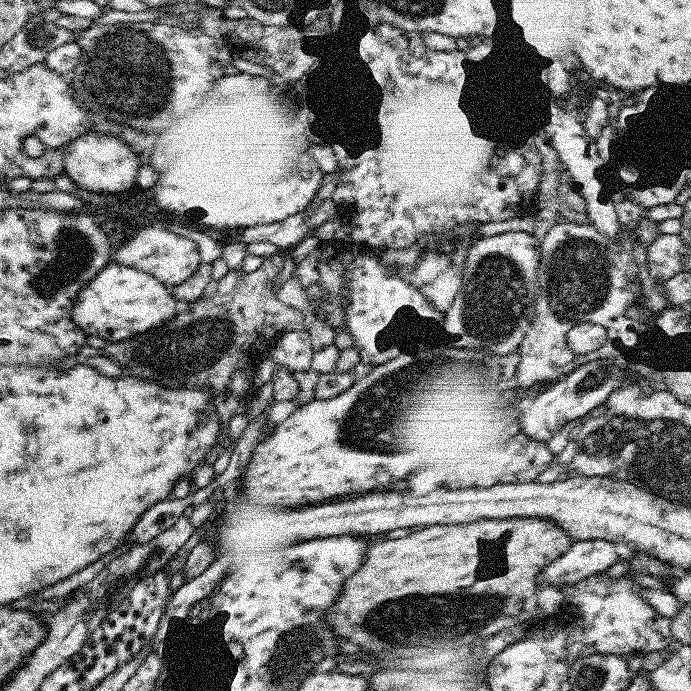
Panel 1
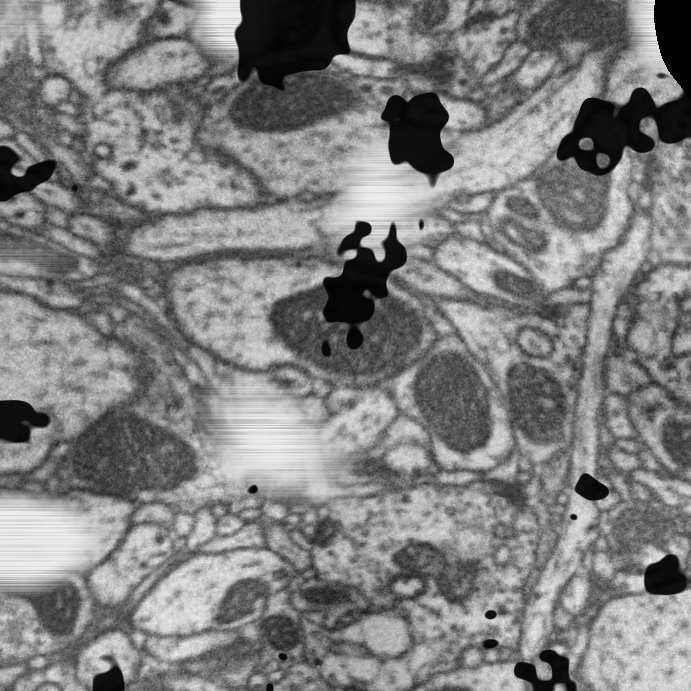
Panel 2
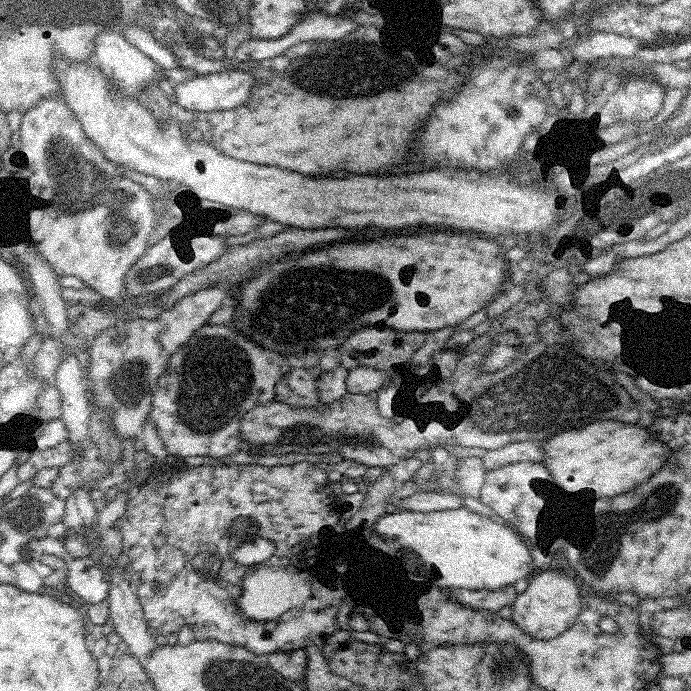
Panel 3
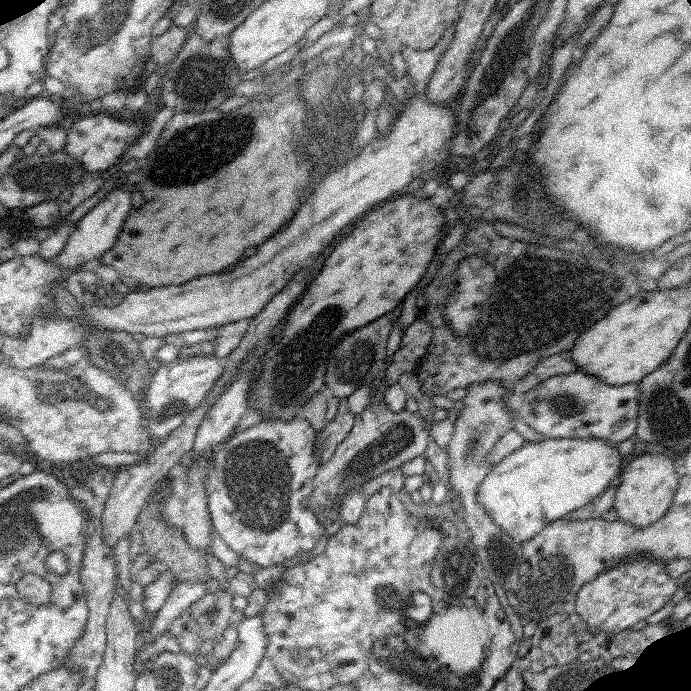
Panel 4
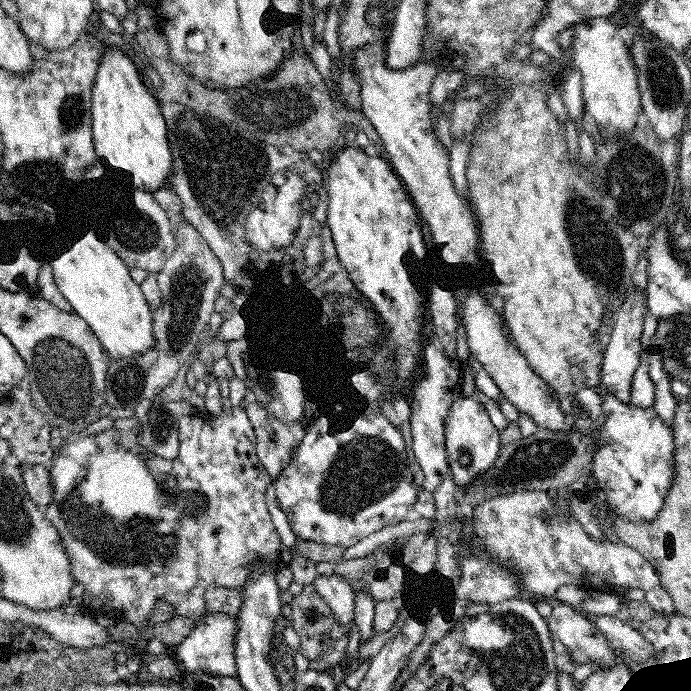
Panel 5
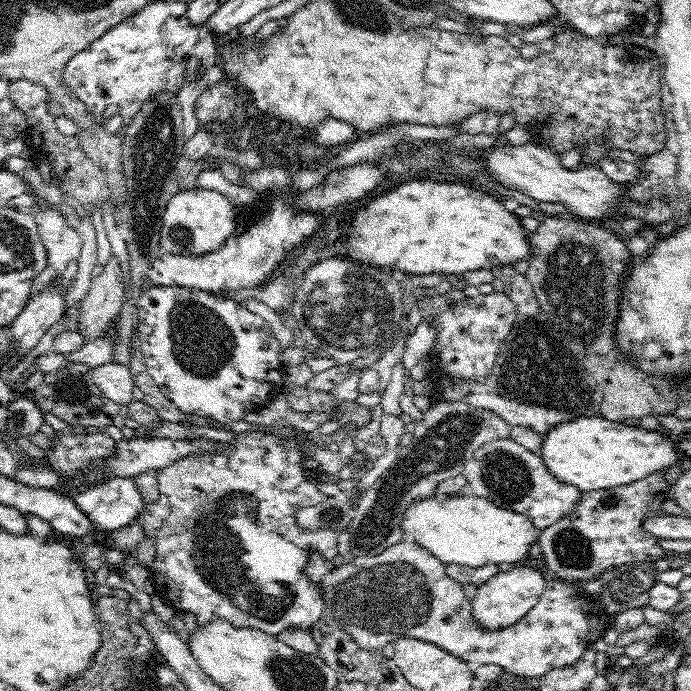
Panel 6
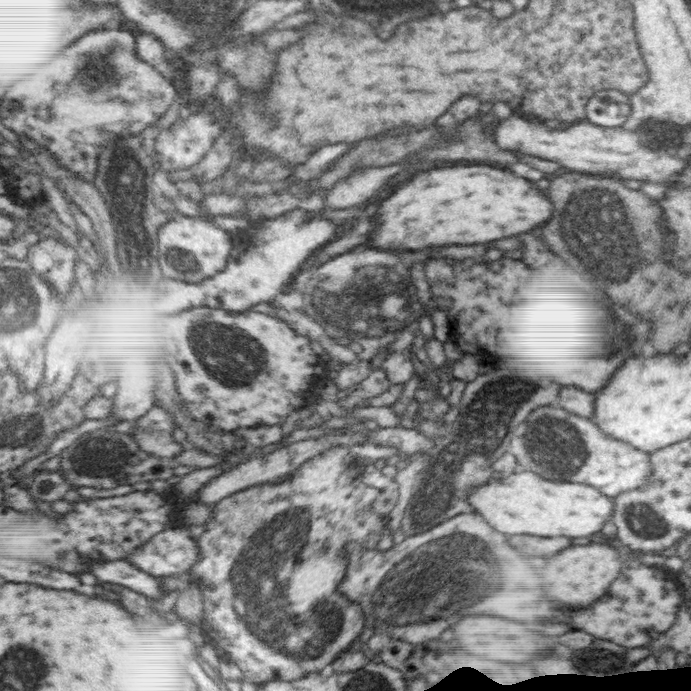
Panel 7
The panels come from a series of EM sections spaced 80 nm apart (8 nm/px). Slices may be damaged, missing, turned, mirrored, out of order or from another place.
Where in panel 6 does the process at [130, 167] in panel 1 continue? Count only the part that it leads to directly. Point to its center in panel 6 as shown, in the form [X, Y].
[501, 602]

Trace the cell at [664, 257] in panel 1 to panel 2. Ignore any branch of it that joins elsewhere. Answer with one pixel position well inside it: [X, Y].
[615, 408]

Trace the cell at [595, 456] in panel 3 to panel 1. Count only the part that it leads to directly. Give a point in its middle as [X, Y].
[121, 303]

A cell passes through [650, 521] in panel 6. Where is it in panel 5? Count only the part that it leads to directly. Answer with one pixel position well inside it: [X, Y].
[9, 48]

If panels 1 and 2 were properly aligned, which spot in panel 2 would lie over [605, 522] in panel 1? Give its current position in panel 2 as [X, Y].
[493, 141]

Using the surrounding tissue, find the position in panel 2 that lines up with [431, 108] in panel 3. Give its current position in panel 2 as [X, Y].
[207, 157]

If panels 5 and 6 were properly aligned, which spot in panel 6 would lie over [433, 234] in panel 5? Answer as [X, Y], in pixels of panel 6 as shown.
[405, 167]

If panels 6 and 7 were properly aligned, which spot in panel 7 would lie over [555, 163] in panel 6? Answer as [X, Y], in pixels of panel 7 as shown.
[544, 119]

